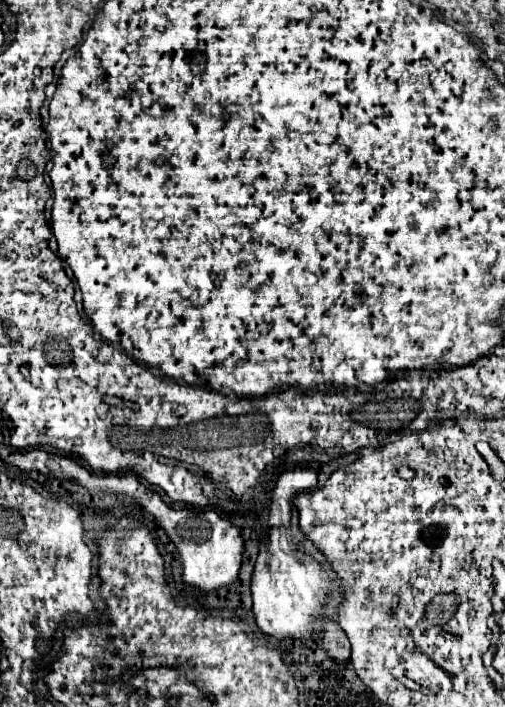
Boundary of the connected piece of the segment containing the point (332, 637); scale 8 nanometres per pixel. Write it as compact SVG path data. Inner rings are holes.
M325 621L325 637L323 637L323 647L327 649L327 653L337 659L339 663L347 665L349 663L349 655L351 655L351 649L349 649L349 641L347 641L347 635L343 633L343 629L333 623L333 621Z

